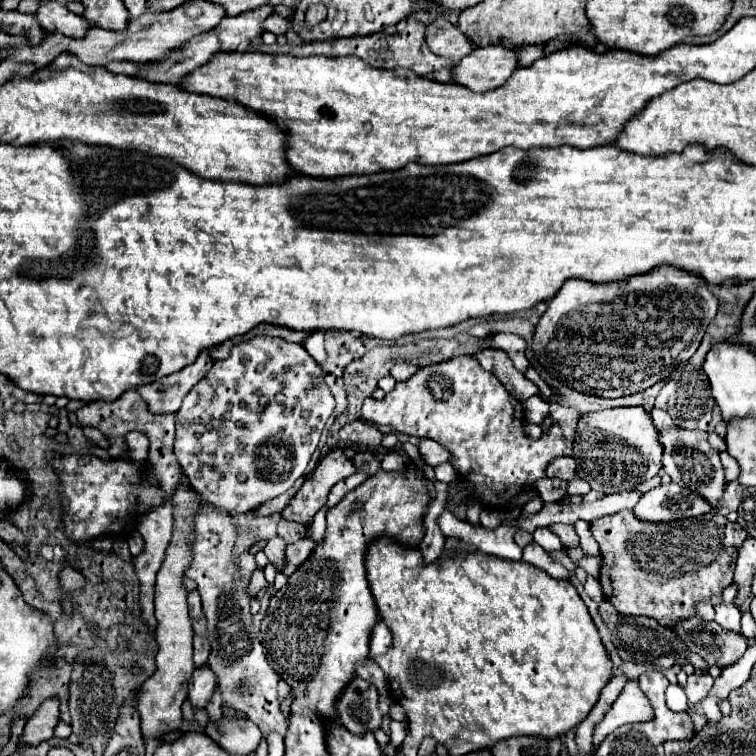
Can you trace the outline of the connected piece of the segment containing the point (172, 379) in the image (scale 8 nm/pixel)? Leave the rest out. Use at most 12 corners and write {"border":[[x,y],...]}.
{"border":[[208,350],[190,366],[138,386],[152,414],[174,414],[212,368]]}

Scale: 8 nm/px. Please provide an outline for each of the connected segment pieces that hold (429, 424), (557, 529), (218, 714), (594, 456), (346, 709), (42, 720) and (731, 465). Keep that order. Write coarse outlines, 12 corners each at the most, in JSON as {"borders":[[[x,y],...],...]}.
{"borders":[[[470,356],[426,366],[362,418],[452,454],[470,500],[502,508],[564,456]],[[550,524],[548,528],[564,546],[580,546],[574,526]],[[220,692],[208,702],[206,712],[214,722],[222,720]],[[642,406],[582,414],[572,456],[604,494],[662,468]],[[356,676],[336,708],[356,736],[382,728],[376,686]],[[48,698],[28,720],[18,746],[50,740],[58,700]],[[728,452],[724,456],[726,482],[738,478],[738,462]]]}

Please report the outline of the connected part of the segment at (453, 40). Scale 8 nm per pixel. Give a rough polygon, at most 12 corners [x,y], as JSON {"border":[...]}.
{"border":[[446,18],[428,24],[426,42],[454,66],[474,44]]}

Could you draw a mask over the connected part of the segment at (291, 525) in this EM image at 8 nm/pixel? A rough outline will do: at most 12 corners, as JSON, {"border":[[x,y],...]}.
{"border":[[280,520],[278,536],[288,544],[306,536],[300,522]]}

